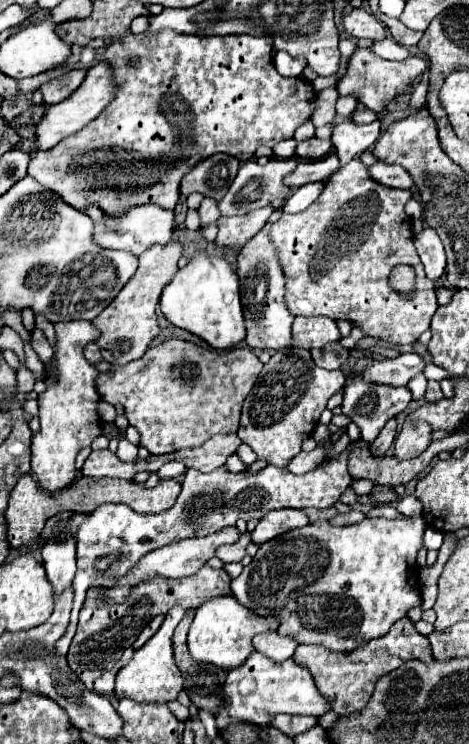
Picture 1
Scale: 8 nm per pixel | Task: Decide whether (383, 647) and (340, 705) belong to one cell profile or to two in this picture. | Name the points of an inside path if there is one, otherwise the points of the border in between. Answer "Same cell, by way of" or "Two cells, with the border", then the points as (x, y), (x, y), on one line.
Same cell, by way of (346, 696)

